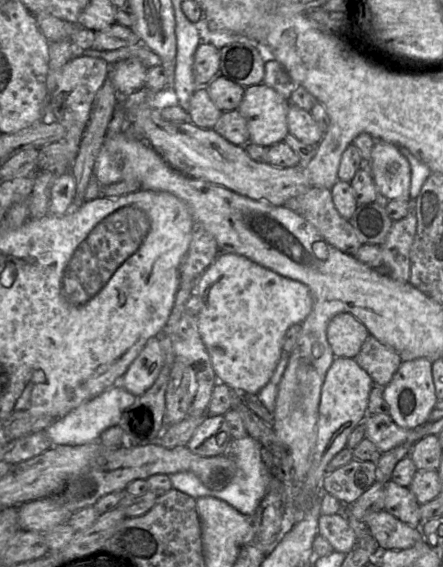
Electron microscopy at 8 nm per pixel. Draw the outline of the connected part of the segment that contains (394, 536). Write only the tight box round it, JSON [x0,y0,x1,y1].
[363,510,425,551]

